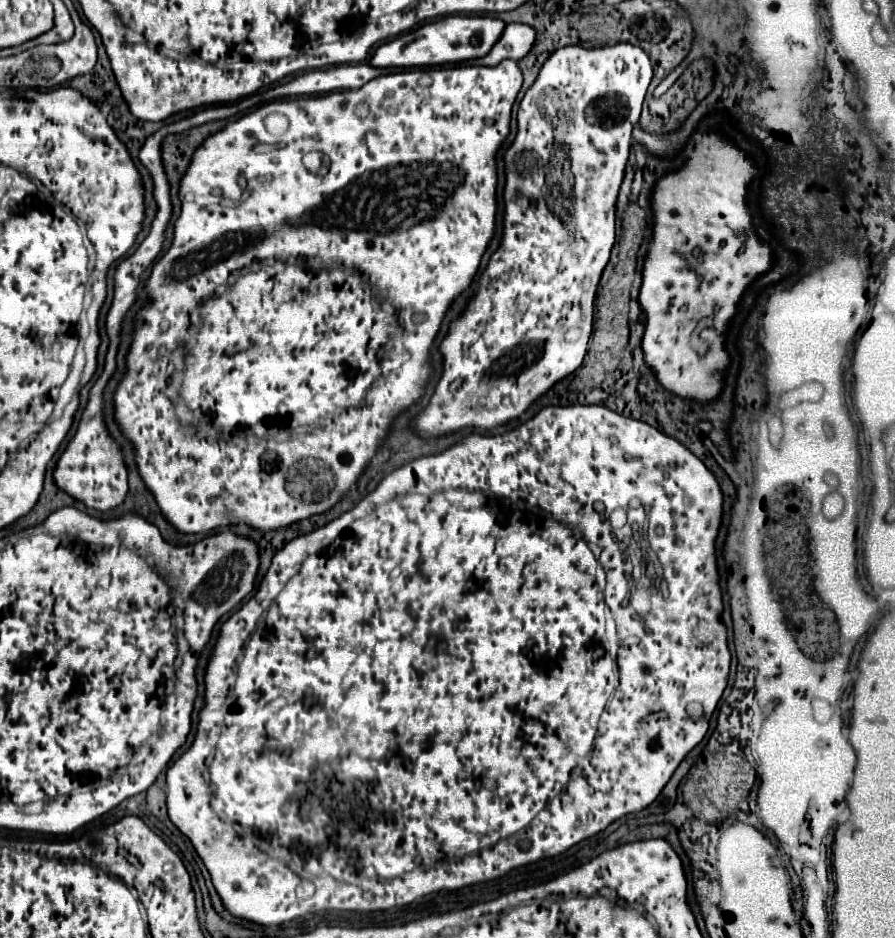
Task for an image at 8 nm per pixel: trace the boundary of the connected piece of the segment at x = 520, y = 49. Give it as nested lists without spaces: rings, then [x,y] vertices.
[[[510,23],[506,25],[502,37],[498,39],[498,43],[490,49],[490,53],[482,59],[478,59],[478,65],[498,65],[504,59],[522,59],[524,55],[528,55],[528,51],[532,49],[536,41],[536,31],[530,25],[524,23]]]

